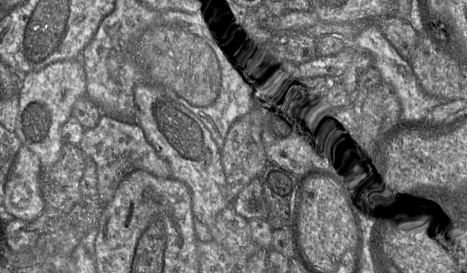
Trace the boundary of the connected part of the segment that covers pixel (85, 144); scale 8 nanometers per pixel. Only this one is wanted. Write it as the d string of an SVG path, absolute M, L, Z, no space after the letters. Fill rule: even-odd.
M102 114L95 127L84 131L79 146L96 164L98 199L103 205L112 200L120 182L134 170L145 170L162 178L171 177L168 162L157 153L137 122Z

